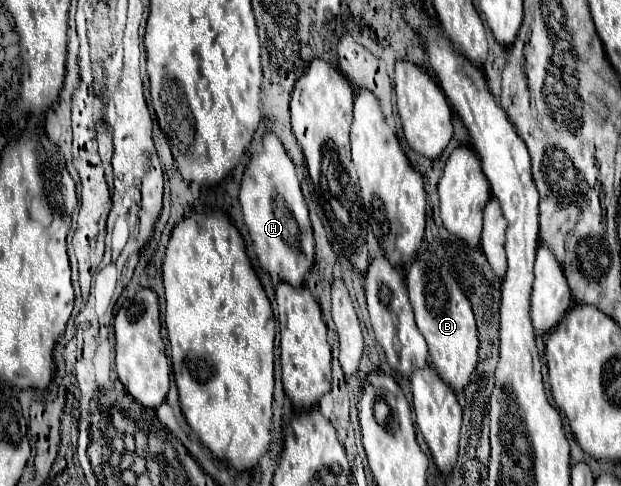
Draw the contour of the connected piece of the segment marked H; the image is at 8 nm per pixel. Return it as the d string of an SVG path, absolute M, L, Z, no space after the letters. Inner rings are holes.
M274 132L264 134L262 138L262 150L252 156L252 160L246 166L246 172L242 176L240 184L240 206L244 222L250 230L250 240L254 246L254 252L258 256L260 266L270 274L278 276L280 280L286 280L292 286L302 286L304 276L310 272L314 264L314 236L312 236L312 224L308 218L308 206L300 190L300 180L296 176L296 166L292 158L286 154L280 138Z

